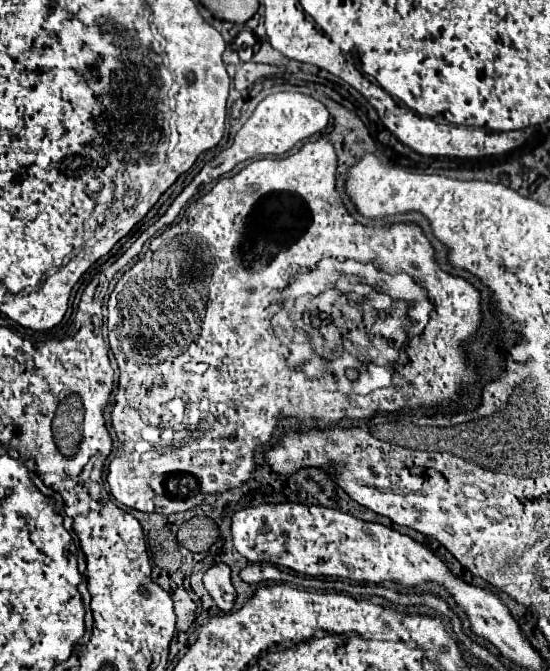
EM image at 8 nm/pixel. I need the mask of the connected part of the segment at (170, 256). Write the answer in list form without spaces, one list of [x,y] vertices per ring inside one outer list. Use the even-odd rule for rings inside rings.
[[[321,137],[317,141],[307,141],[297,153],[289,155],[289,157],[267,157],[267,159],[257,159],[251,161],[249,165],[245,165],[239,173],[231,175],[231,177],[223,177],[215,183],[215,187],[203,195],[201,199],[193,201],[181,219],[185,219],[185,231],[181,231],[179,225],[171,225],[169,229],[163,231],[163,235],[155,237],[149,243],[149,249],[145,253],[145,257],[141,261],[137,261],[131,269],[127,269],[121,279],[117,281],[111,297],[108,299],[108,342],[110,345],[117,363],[119,363],[119,385],[117,385],[117,395],[115,395],[115,407],[113,407],[113,429],[117,433],[119,439],[119,449],[115,451],[111,463],[109,463],[109,475],[107,475],[107,483],[111,489],[111,495],[127,507],[133,507],[137,511],[145,511],[145,513],[161,513],[161,515],[171,515],[171,513],[183,513],[189,511],[197,505],[201,505],[207,495],[215,495],[215,493],[223,493],[235,487],[241,487],[245,481],[251,479],[253,471],[255,471],[255,451],[261,445],[267,445],[273,437],[273,431],[277,429],[277,423],[281,419],[297,419],[299,423],[311,423],[311,421],[341,421],[341,419],[367,419],[377,413],[394,413],[402,409],[419,409],[419,407],[435,407],[435,405],[451,405],[457,397],[465,395],[465,389],[475,385],[479,381],[479,373],[475,371],[473,361],[469,359],[469,355],[465,353],[465,343],[477,335],[477,331],[481,329],[483,323],[483,315],[481,315],[481,293],[475,285],[471,285],[467,279],[459,277],[459,275],[451,275],[447,271],[441,269],[441,265],[435,259],[435,249],[431,245],[431,241],[427,239],[427,235],[423,233],[423,229],[417,223],[391,223],[387,227],[369,227],[363,225],[359,221],[353,219],[353,215],[347,211],[347,207],[343,205],[337,189],[335,189],[335,175],[337,175],[337,151],[335,145],[327,139]],[[321,257],[337,257],[339,261],[343,259],[359,259],[359,261],[375,261],[379,265],[381,271],[385,273],[399,273],[399,271],[407,271],[417,283],[425,285],[429,291],[429,299],[437,305],[437,311],[431,313],[431,321],[425,327],[421,337],[413,337],[409,339],[409,359],[411,363],[405,367],[399,367],[395,377],[393,377],[393,385],[389,389],[377,389],[366,395],[343,395],[335,389],[333,377],[325,375],[327,383],[319,385],[313,379],[307,379],[301,371],[291,373],[289,365],[287,365],[287,357],[289,351],[279,343],[279,339],[271,333],[269,329],[269,313],[265,311],[265,307],[271,303],[271,291],[273,289],[283,289],[287,287],[289,279],[293,273],[299,271],[307,271],[313,269]],[[187,365],[207,365],[207,371],[203,373],[191,373],[185,371],[183,367]]]

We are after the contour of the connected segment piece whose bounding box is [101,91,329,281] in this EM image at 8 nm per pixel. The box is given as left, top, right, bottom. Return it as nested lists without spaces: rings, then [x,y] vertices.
[[[279,91],[279,93],[267,95],[267,97],[257,105],[257,109],[255,109],[253,115],[247,119],[247,123],[239,129],[239,133],[237,133],[235,139],[233,139],[233,145],[221,153],[223,163],[219,163],[219,167],[217,167],[217,165],[213,165],[213,167],[207,165],[207,167],[175,197],[175,201],[173,201],[171,207],[165,211],[165,215],[148,227],[132,246],[119,256],[106,271],[102,268],[101,273],[104,273],[109,281],[112,280],[116,274],[124,269],[124,267],[141,252],[144,243],[148,239],[151,239],[159,231],[165,229],[165,227],[169,227],[169,225],[175,221],[175,217],[179,215],[181,207],[189,201],[189,197],[193,197],[193,195],[197,193],[197,189],[199,189],[201,183],[205,183],[205,181],[209,183],[209,181],[217,179],[219,175],[231,171],[231,169],[233,169],[237,163],[241,163],[241,161],[255,159],[255,157],[261,157],[261,155],[283,155],[283,153],[287,153],[289,149],[293,149],[295,143],[299,143],[299,141],[311,137],[313,133],[321,131],[321,129],[327,125],[327,121],[329,121],[329,111],[327,111],[327,107],[325,107],[323,103],[319,103],[317,99],[313,99],[311,95],[293,93],[293,91]]]

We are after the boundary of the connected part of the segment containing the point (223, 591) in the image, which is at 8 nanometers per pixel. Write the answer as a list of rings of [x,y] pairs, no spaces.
[[[213,565],[205,577],[203,577],[205,589],[209,591],[209,595],[213,597],[213,601],[217,603],[219,609],[223,611],[231,611],[233,603],[235,603],[235,589],[231,585],[231,569],[229,565]]]

